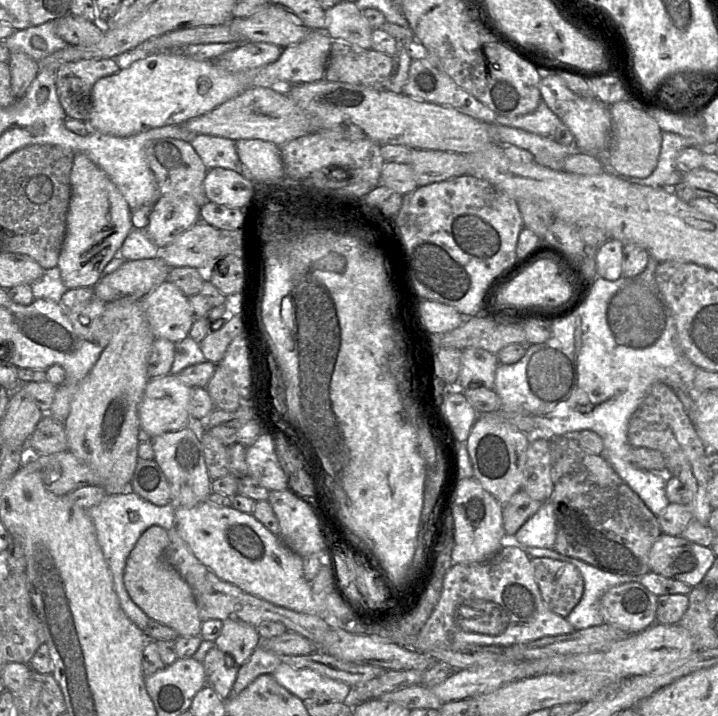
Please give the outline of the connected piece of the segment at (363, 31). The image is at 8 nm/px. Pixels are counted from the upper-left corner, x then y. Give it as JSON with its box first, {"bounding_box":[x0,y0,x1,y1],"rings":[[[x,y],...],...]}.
{"bounding_box":[325,1,372,49],"rings":[[[341,1],[325,11],[325,32],[333,41],[372,49],[372,27],[355,2]]]}

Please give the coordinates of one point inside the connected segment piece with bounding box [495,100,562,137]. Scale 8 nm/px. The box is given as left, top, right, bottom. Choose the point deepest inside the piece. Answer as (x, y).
(542, 121)

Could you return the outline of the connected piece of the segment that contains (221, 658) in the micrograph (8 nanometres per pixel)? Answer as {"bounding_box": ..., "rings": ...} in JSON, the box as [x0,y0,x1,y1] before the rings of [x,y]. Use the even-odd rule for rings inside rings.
{"bounding_box":[202,646,240,700],"rings":[[[216,646],[210,649],[202,661],[206,675],[206,685],[226,700],[232,691],[240,666],[228,667],[225,664],[225,653]]]}

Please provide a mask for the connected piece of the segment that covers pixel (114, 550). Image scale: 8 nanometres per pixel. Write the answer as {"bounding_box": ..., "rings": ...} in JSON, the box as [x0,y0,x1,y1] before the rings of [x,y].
{"bounding_box":[87,490,176,632],"rings":[[[130,490],[117,495],[107,495],[98,505],[87,510],[94,523],[98,542],[111,571],[114,590],[121,608],[127,617],[143,632],[147,627],[149,618],[132,601],[125,588],[123,581],[125,564],[138,539],[148,528],[158,526],[168,531],[175,526],[175,510],[176,507],[172,503],[157,506]]]}

